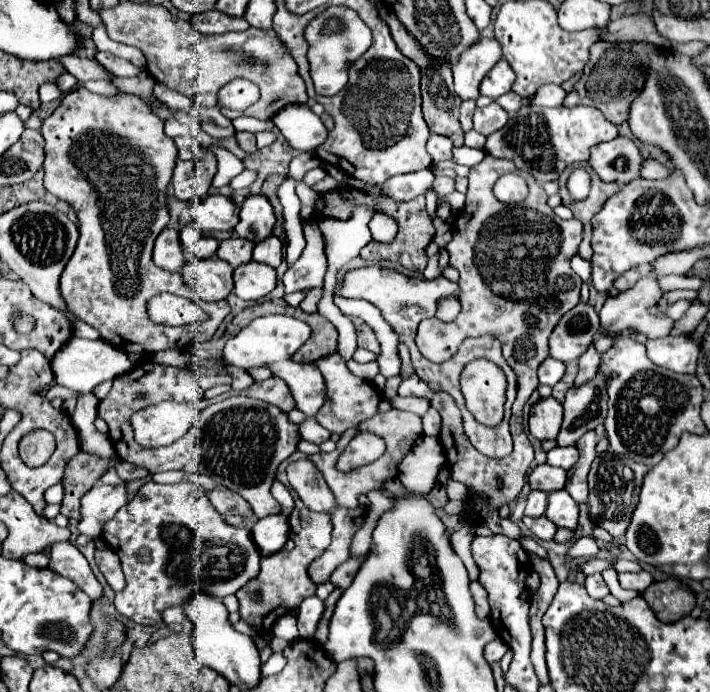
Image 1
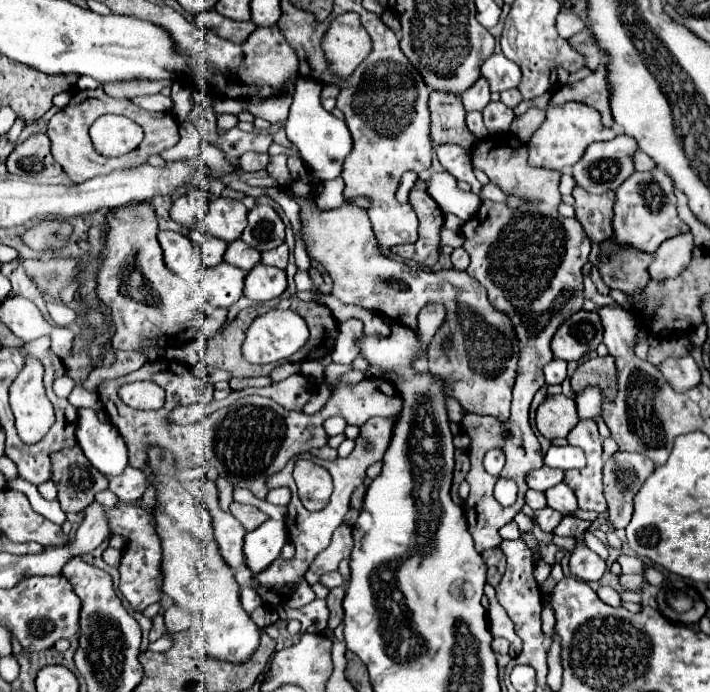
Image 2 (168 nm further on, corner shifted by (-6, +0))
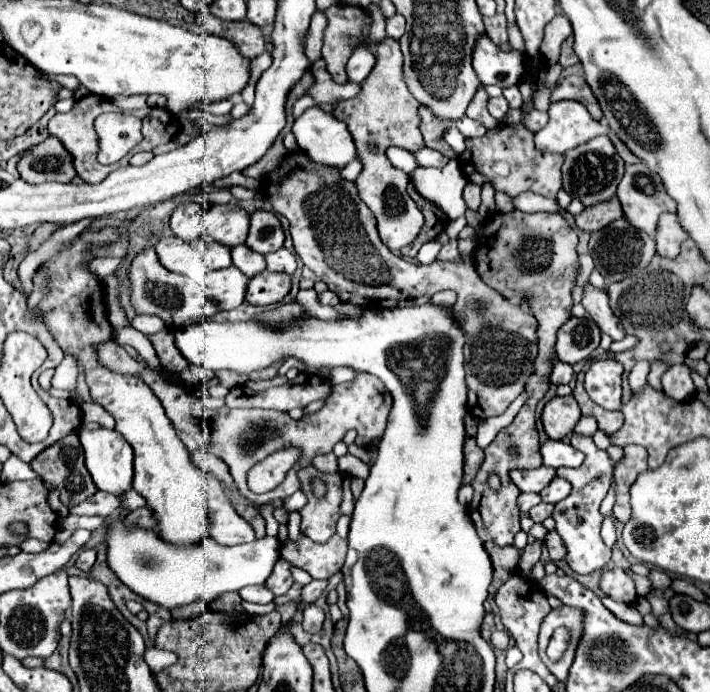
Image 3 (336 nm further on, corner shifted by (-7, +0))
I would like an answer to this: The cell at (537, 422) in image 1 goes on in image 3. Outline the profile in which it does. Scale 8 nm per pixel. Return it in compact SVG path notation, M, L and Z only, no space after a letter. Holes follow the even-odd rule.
M573 395L567 397L553 397L541 415L545 433L549 435L549 439L563 439L565 435L573 433L573 427L577 425L581 417L579 405L573 399Z

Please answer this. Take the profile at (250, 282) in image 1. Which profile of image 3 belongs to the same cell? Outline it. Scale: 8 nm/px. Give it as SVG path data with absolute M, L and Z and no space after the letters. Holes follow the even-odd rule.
M261 271L257 277L249 281L247 287L247 301L251 305L275 305L283 301L283 297L291 291L291 277L285 273L271 273Z

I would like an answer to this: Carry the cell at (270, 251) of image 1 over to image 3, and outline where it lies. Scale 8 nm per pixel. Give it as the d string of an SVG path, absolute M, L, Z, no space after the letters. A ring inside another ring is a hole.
M279 249L279 251L273 251L269 255L265 255L267 259L267 269L269 271L277 271L277 273L287 273L287 275L293 275L295 269L297 269L297 261L295 261L295 255L289 251L289 249Z

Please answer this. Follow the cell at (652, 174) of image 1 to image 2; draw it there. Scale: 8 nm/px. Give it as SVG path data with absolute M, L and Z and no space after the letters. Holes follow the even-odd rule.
M642 151L638 155L634 155L634 165L636 165L636 171L650 171L656 167L656 163Z

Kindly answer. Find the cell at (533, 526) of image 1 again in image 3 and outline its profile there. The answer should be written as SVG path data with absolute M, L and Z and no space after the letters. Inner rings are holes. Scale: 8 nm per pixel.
M539 503L539 505L535 505L535 507L529 511L529 515L531 515L531 519L533 519L535 523L541 523L543 519L551 517L551 513L553 513L553 505L551 505L551 503Z

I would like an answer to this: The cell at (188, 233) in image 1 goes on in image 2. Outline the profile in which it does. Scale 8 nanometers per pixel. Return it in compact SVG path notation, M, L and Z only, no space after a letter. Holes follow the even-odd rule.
M192 229L188 237L190 237L192 243L196 243L200 247L202 261L204 261L206 267L214 267L214 265L222 263L222 255L224 255L224 251L228 247L226 241L222 241L218 237L212 237L210 233L206 233L202 229Z

